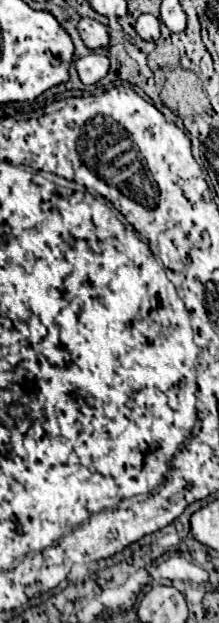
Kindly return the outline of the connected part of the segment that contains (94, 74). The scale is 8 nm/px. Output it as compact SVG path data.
M100 53L84 55L74 65L76 65L76 71L80 75L80 81L86 85L100 81L108 73L108 57L100 55Z

